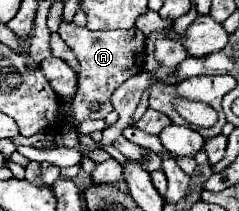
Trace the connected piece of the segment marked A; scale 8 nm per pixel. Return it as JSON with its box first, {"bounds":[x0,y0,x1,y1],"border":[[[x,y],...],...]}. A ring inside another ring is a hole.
{"bounds":[59,23,145,125],"border":[[[61,23],[59,27],[61,39],[71,47],[77,55],[81,73],[79,73],[79,89],[73,97],[73,125],[85,119],[105,119],[107,113],[113,111],[111,95],[113,91],[125,83],[129,77],[137,75],[143,69],[143,51],[145,51],[145,35],[139,29],[131,31],[89,31],[87,27],[79,27],[75,23]],[[97,103],[97,111],[89,111],[89,107]]]}

